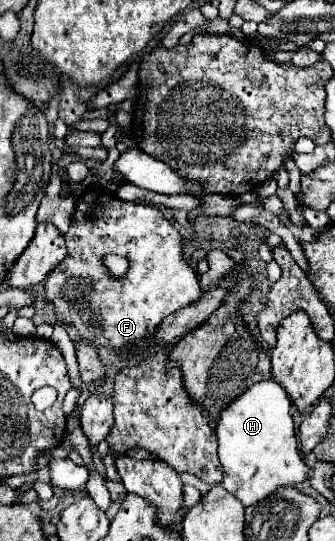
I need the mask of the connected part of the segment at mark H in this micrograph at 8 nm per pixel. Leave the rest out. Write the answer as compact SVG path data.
M272 379L254 383L236 401L232 401L218 419L216 435L220 443L218 455L224 467L222 485L226 491L238 497L244 507L266 499L268 495L276 493L278 487L300 485L310 473L298 451L296 431L290 415L290 399L286 391Z

